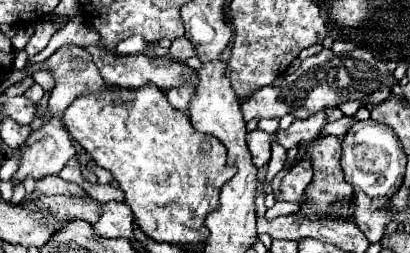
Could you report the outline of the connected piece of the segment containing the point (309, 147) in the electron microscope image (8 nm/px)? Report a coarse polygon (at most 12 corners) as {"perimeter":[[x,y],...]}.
{"perimeter":[[340,139],[298,145],[312,161],[296,217],[328,219],[336,203],[354,207],[354,189],[340,167]]}

